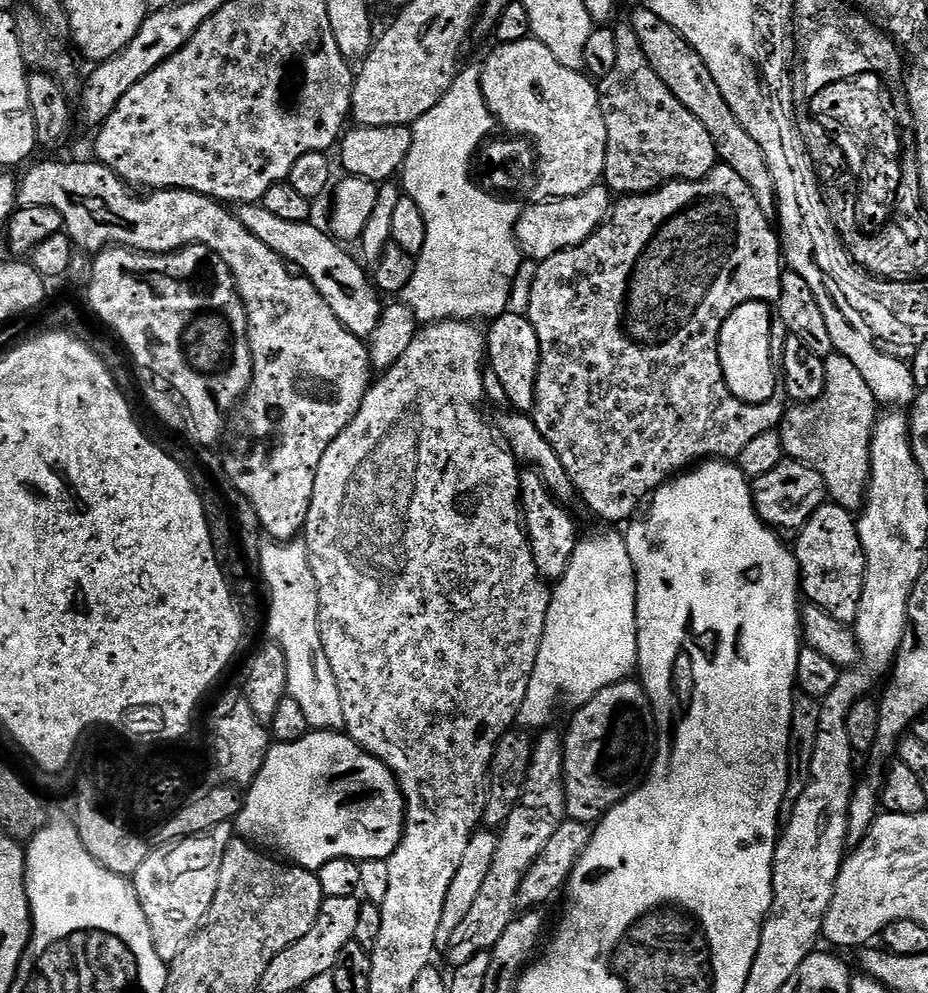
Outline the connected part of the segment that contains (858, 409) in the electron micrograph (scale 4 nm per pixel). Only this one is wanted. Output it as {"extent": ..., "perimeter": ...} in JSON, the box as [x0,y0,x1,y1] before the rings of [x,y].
{"extent":[778,354,878,510],"perimeter":[[[833,354],[824,361],[826,386],[824,392],[808,404],[796,404],[785,411],[778,429],[784,443],[785,457],[799,460],[822,474],[831,503],[849,510],[864,506],[868,491],[872,431],[878,419],[878,405],[866,378],[858,374],[850,358]]]}

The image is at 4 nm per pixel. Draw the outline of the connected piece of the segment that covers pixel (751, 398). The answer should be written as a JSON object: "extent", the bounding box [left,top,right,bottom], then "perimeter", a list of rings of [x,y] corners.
{"extent":[719,300,779,405],"perimeter":[[[751,300],[736,307],[719,332],[719,364],[728,392],[750,405],[765,404],[779,389],[774,352],[772,356],[773,309],[765,302]]]}

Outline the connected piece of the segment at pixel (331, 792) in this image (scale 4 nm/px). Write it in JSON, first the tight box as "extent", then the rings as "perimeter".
{"extent":[234,730,406,870],"perimeter":[[[312,730],[293,744],[269,747],[262,770],[247,792],[234,821],[235,831],[249,844],[264,850],[272,847],[273,853],[281,852],[276,854],[302,868],[315,870],[343,856],[357,862],[387,860],[404,837],[406,809],[396,775],[378,758],[359,748],[343,731]]]}

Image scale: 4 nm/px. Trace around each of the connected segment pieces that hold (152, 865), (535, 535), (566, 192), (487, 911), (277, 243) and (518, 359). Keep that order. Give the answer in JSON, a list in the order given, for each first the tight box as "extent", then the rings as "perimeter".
[{"extent":[134,824,234,962],"perimeter":[[[232,824],[214,826],[214,830],[204,832],[200,836],[188,836],[169,847],[163,856],[160,850],[149,851],[146,862],[138,866],[134,877],[136,897],[146,914],[146,922],[152,931],[152,938],[156,942],[156,952],[165,962],[171,962],[179,952],[186,947],[189,940],[196,935],[199,927],[208,915],[210,906],[214,902],[214,890],[218,890],[218,874],[222,870],[222,854],[226,846],[234,838]]]},{"extent":[520,470,578,582],"perimeter":[[[524,470],[520,474],[520,515],[524,521],[524,533],[528,535],[528,545],[537,573],[545,581],[556,582],[570,566],[570,558],[578,543],[576,520],[567,512],[565,505],[557,500],[539,472]]]},{"extent":[480,38,606,202],"perimeter":[[[534,38],[493,49],[488,61],[480,68],[482,94],[499,127],[501,124],[508,131],[505,133],[527,138],[534,145],[535,199],[543,202],[570,198],[601,183],[606,162],[606,121],[602,118],[597,85],[583,71],[575,72],[562,66],[562,62],[558,62],[558,58]]]},{"extent":[446,730,566,969],"perimeter":[[[544,730],[535,737],[532,750],[532,761],[528,773],[520,788],[520,798],[513,807],[508,821],[502,825],[498,836],[496,853],[490,866],[490,874],[486,874],[486,882],[482,882],[482,890],[478,894],[478,902],[470,906],[470,914],[458,922],[458,930],[450,934],[446,951],[449,965],[453,969],[462,966],[462,962],[470,962],[474,954],[488,952],[502,938],[502,930],[514,918],[512,899],[521,891],[528,868],[542,852],[542,846],[550,840],[554,830],[566,818],[564,811],[564,746],[561,733]]]},{"extent":[238,205,382,338],"perimeter":[[[243,205],[238,215],[254,238],[270,246],[270,250],[274,250],[281,260],[299,269],[318,290],[318,294],[326,298],[330,310],[334,310],[334,318],[338,318],[338,322],[342,322],[346,330],[361,338],[372,335],[374,326],[378,326],[380,321],[382,300],[369,273],[368,276],[364,273],[365,265],[355,255],[352,257],[350,253],[344,252],[343,243],[333,239],[325,229],[324,233],[316,222],[285,222],[275,214],[270,214],[270,210],[263,206]]]},{"extent":[486,310,540,414],"perimeter":[[[506,310],[495,317],[486,328],[486,364],[497,374],[496,384],[504,391],[504,396],[520,414],[531,413],[536,401],[536,379],[540,361],[540,343],[534,326],[523,311]]]}]

